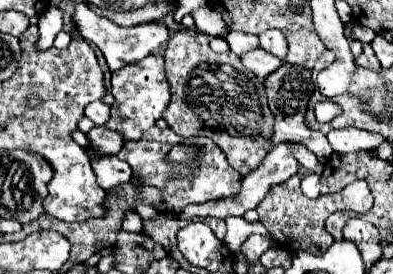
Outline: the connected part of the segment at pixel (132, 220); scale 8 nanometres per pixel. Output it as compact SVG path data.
M126 212L126 216L122 218L122 228L128 232L139 233L142 231L142 218L136 212Z

